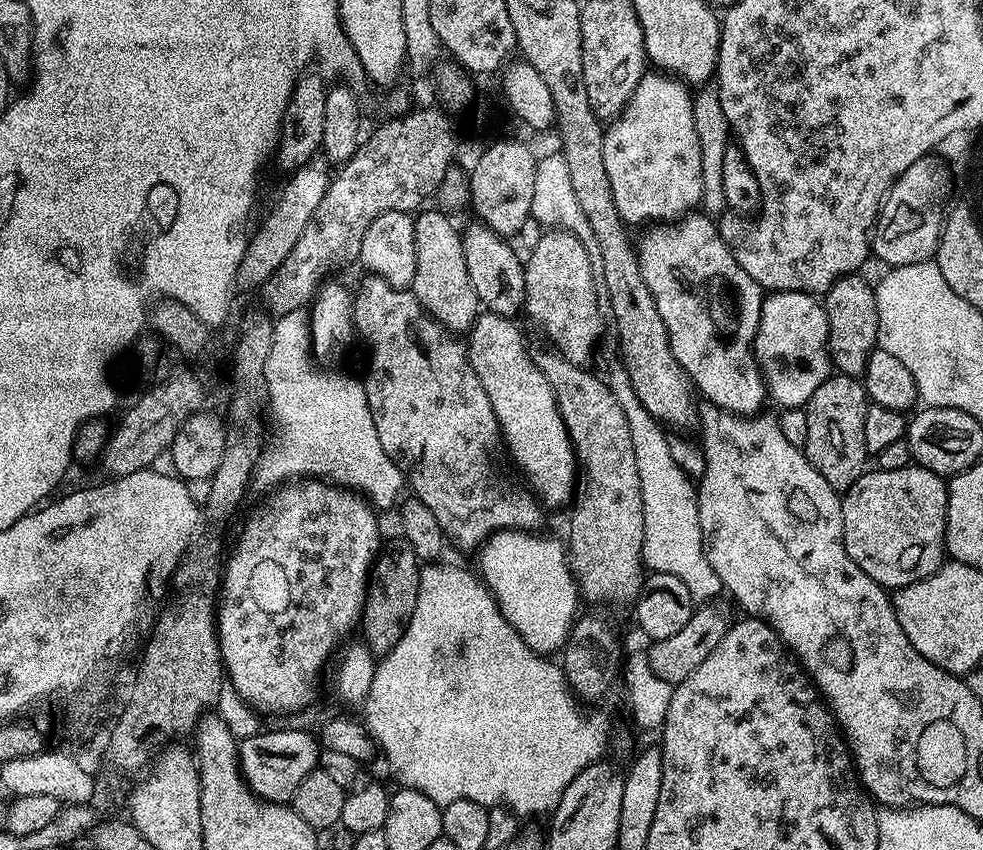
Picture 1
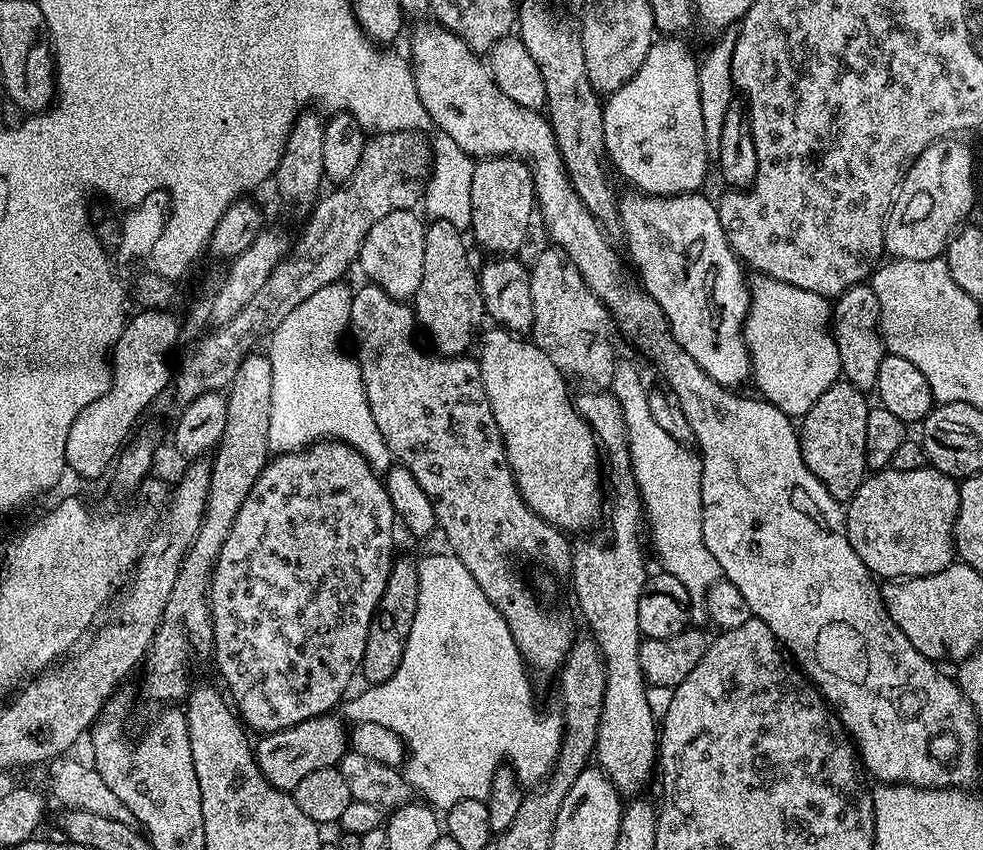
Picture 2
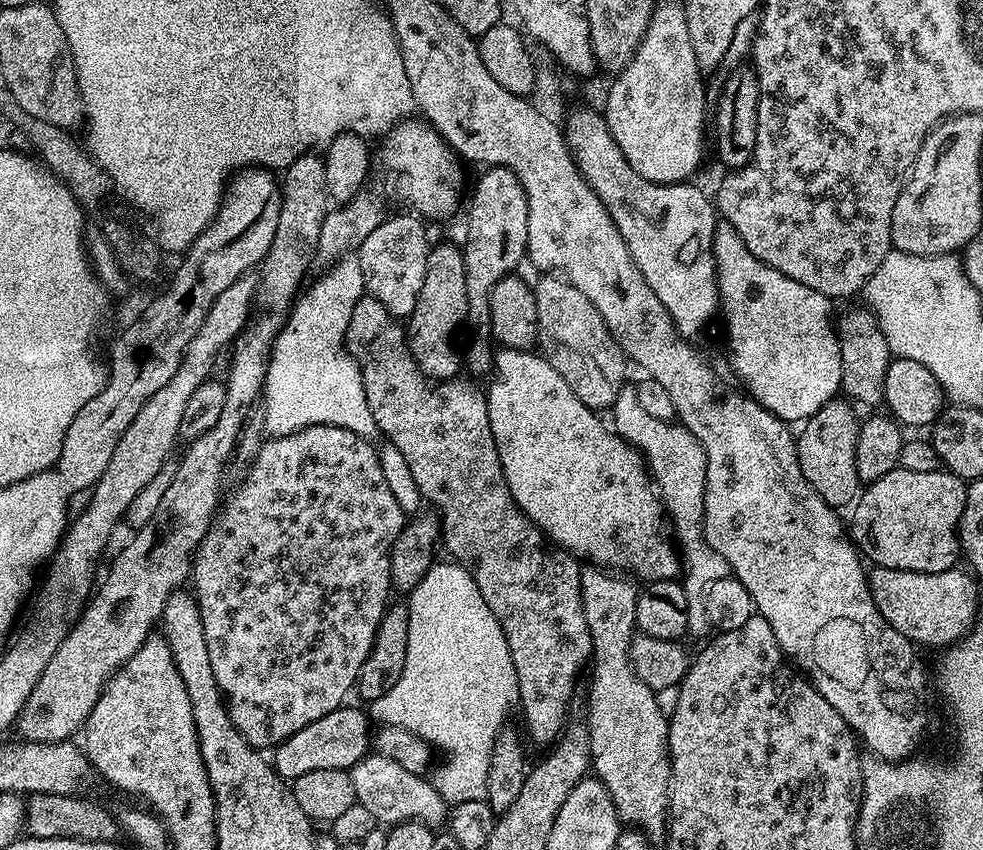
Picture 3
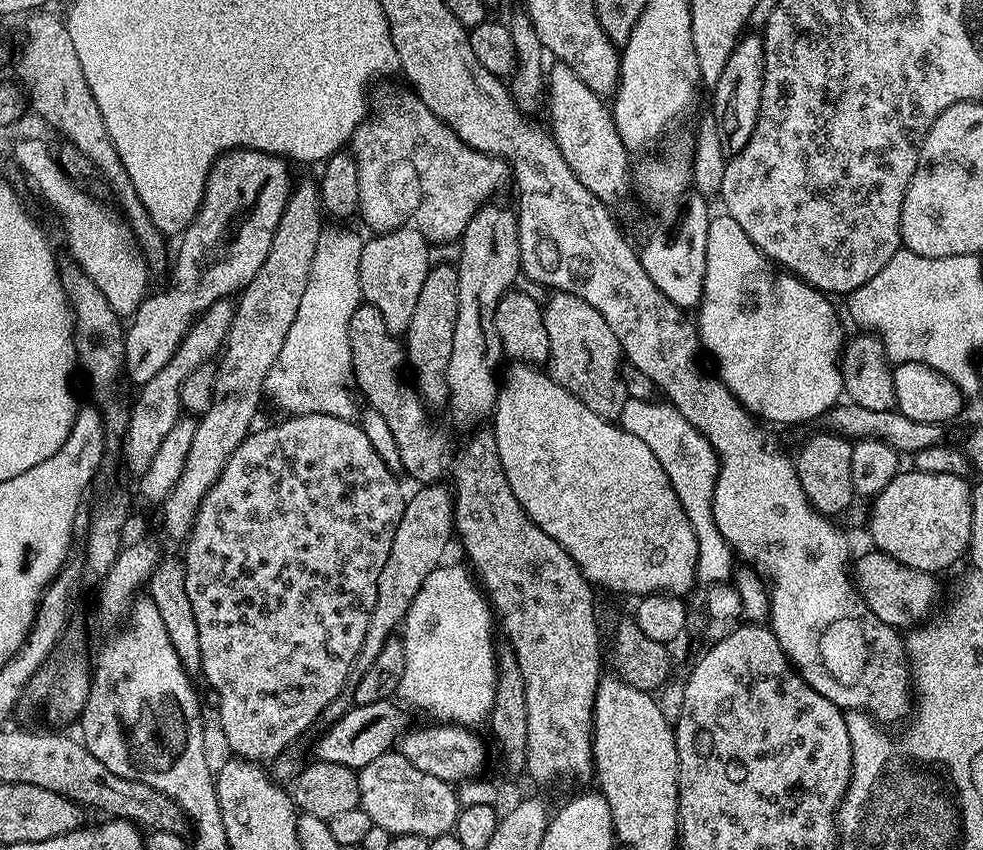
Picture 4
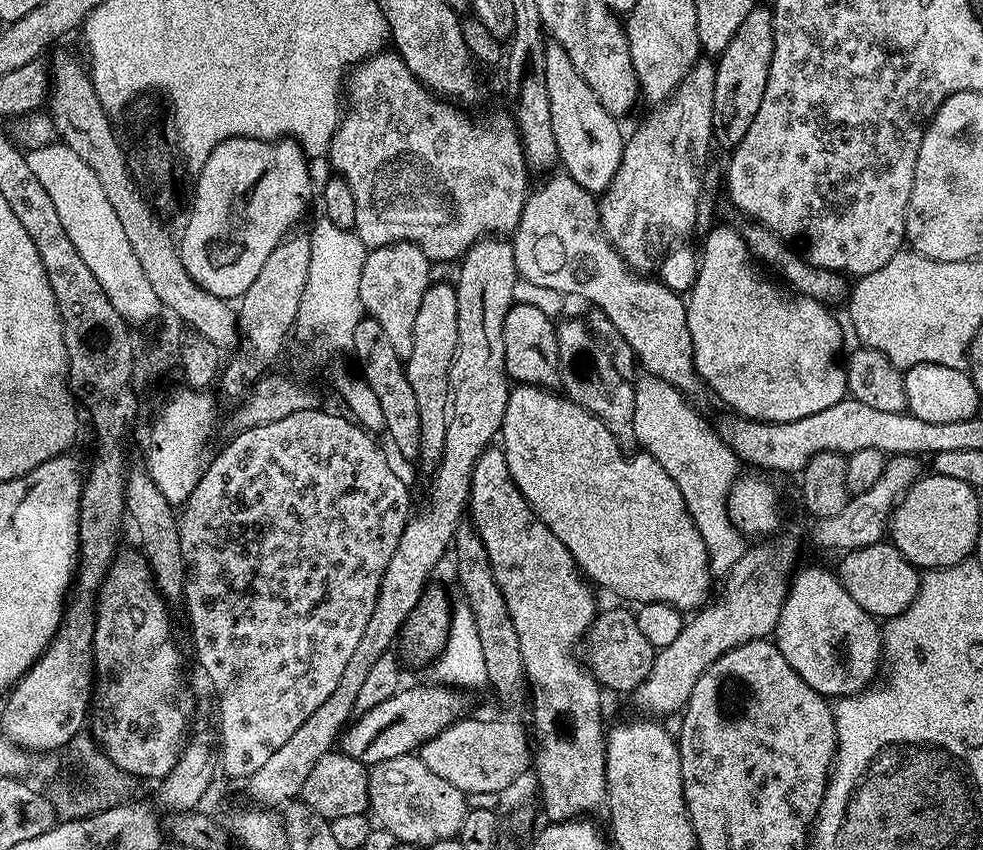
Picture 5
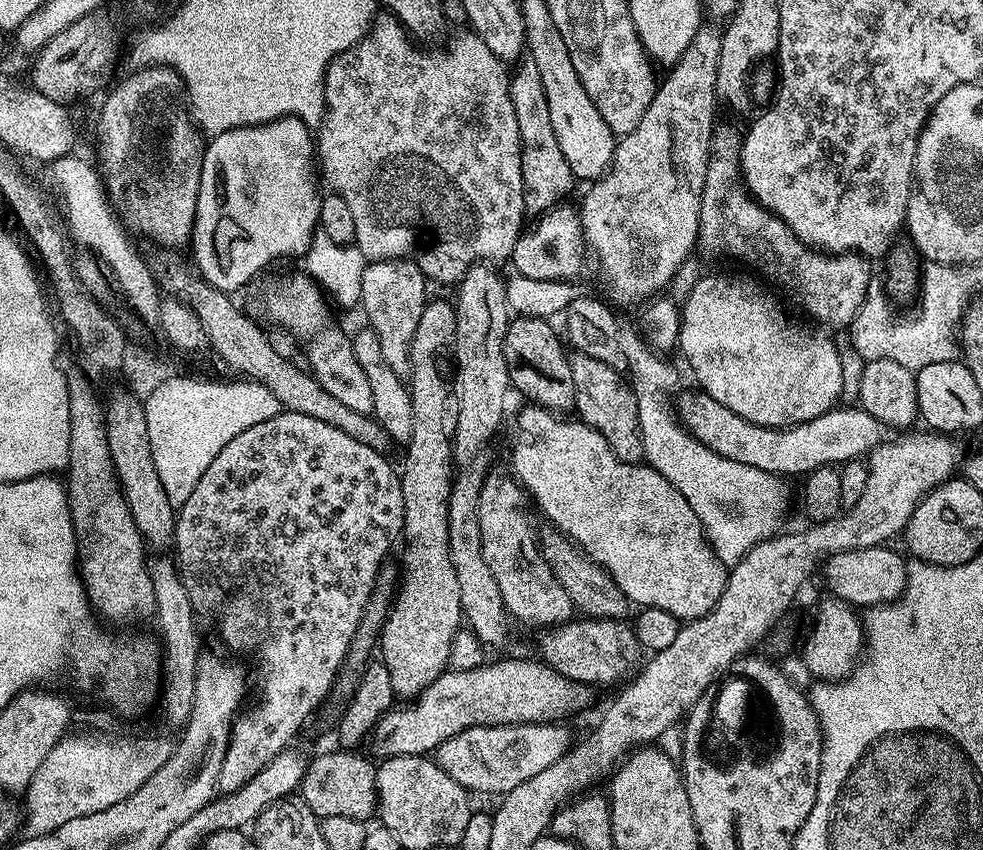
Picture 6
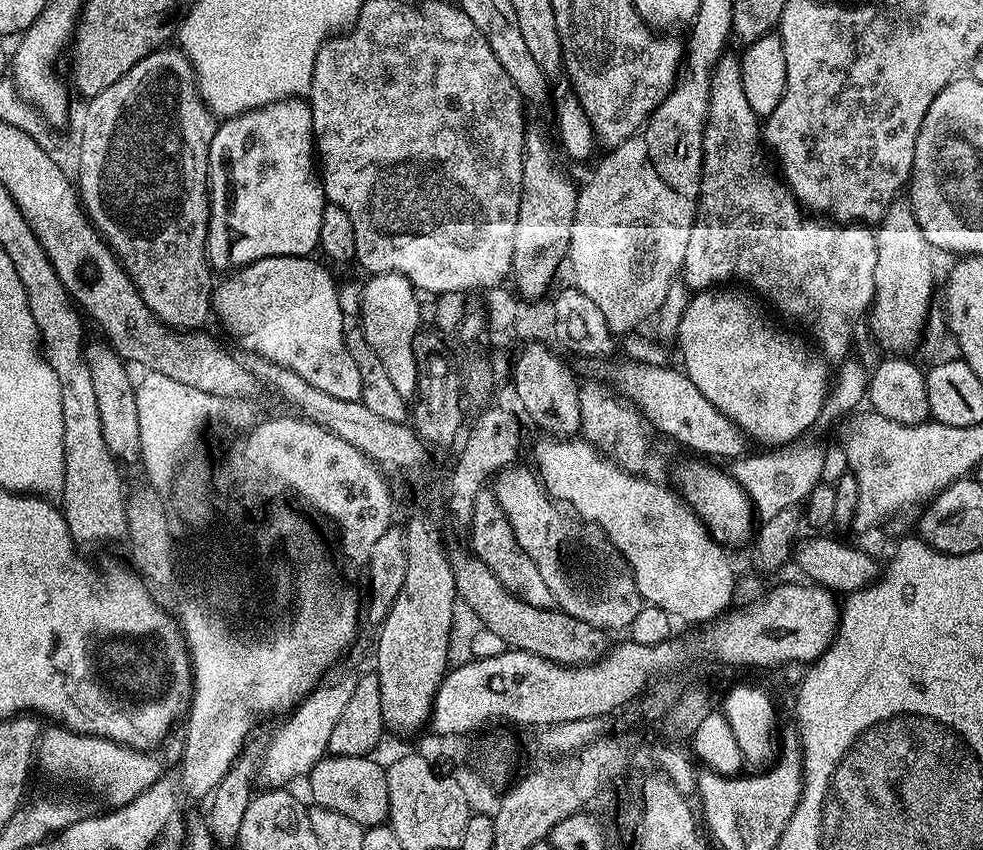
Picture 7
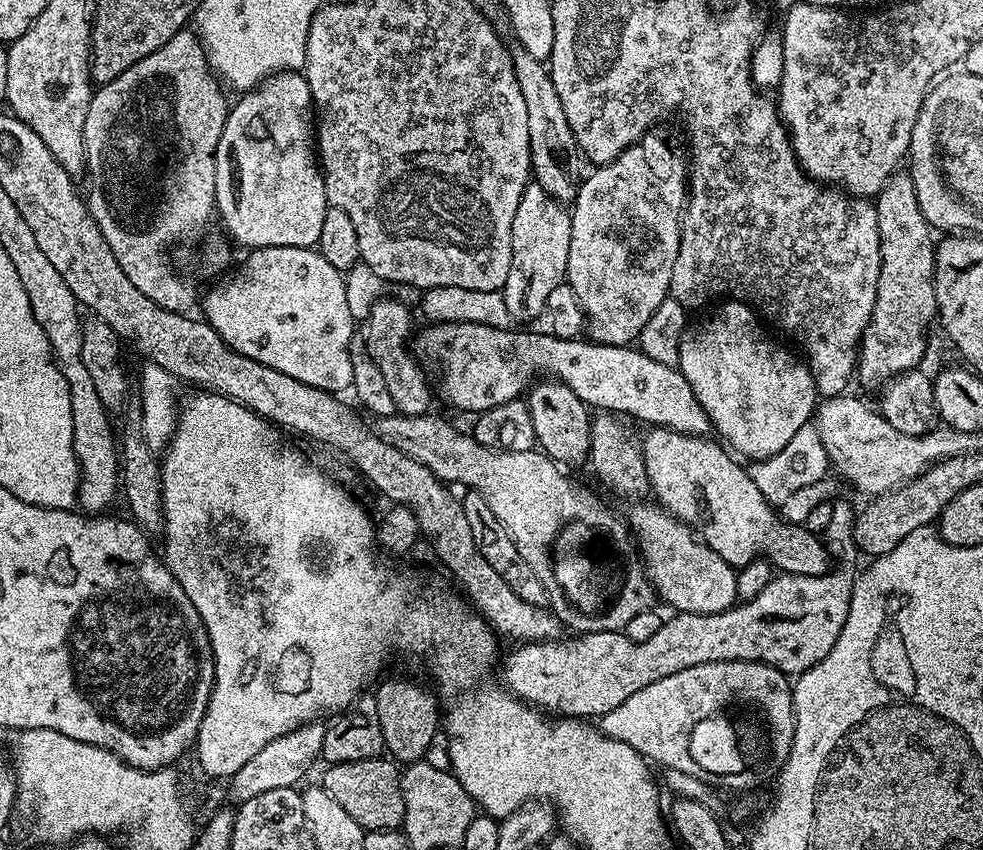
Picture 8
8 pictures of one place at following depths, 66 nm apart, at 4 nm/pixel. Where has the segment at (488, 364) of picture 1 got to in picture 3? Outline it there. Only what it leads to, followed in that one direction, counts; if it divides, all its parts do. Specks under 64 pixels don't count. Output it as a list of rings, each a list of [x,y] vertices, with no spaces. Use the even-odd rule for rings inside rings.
[[[501,347],[493,355],[492,370],[488,382],[488,386],[486,384],[486,395],[488,413],[490,414],[490,430],[494,434],[494,442],[498,446],[498,454],[502,462],[502,474],[506,474],[506,486],[510,486],[510,494],[514,498],[514,502],[539,526],[541,532],[552,541],[553,545],[563,548],[566,552],[571,552],[573,556],[592,566],[603,566],[608,570],[629,568],[633,572],[631,575],[640,582],[676,580],[682,572],[682,557],[677,545],[669,537],[669,541],[664,537],[664,528],[666,532],[664,506],[655,487],[650,483],[650,473],[639,450],[634,445],[629,444],[623,436],[616,435],[607,423],[604,425],[596,417],[599,415],[593,409],[587,408],[582,402],[582,398],[578,398],[578,394],[574,394],[574,390],[570,390],[570,386],[566,386],[566,378],[562,378],[562,374],[558,374],[558,370],[554,370],[552,363],[539,351],[527,348]]]

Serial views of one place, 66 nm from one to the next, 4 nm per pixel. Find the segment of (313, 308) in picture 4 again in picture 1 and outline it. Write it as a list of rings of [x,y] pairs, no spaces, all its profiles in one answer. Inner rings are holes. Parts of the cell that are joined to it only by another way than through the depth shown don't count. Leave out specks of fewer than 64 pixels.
[[[300,318],[277,319],[272,329],[272,345],[264,371],[264,386],[266,400],[268,396],[272,412],[276,415],[276,424],[280,427],[280,445],[269,452],[267,449],[261,455],[254,473],[255,487],[275,489],[281,482],[299,477],[296,476],[299,472],[312,472],[308,474],[316,478],[328,478],[331,472],[345,472],[349,480],[347,483],[359,489],[373,508],[395,509],[398,501],[405,495],[406,477],[404,471],[390,458],[390,454],[382,450],[382,441],[378,438],[378,429],[374,427],[363,383],[344,372],[327,372],[324,366],[317,363],[312,354],[311,331],[306,327],[305,321],[303,324],[296,319]]]

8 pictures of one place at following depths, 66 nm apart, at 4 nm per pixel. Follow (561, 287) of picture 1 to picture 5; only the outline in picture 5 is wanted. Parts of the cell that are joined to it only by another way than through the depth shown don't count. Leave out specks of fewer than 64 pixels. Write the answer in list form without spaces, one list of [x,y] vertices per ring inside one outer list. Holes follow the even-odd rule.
[[[583,319],[564,320],[556,324],[560,382],[569,400],[590,410],[621,442],[631,441],[634,422],[634,384],[614,370],[605,345],[593,335]]]

